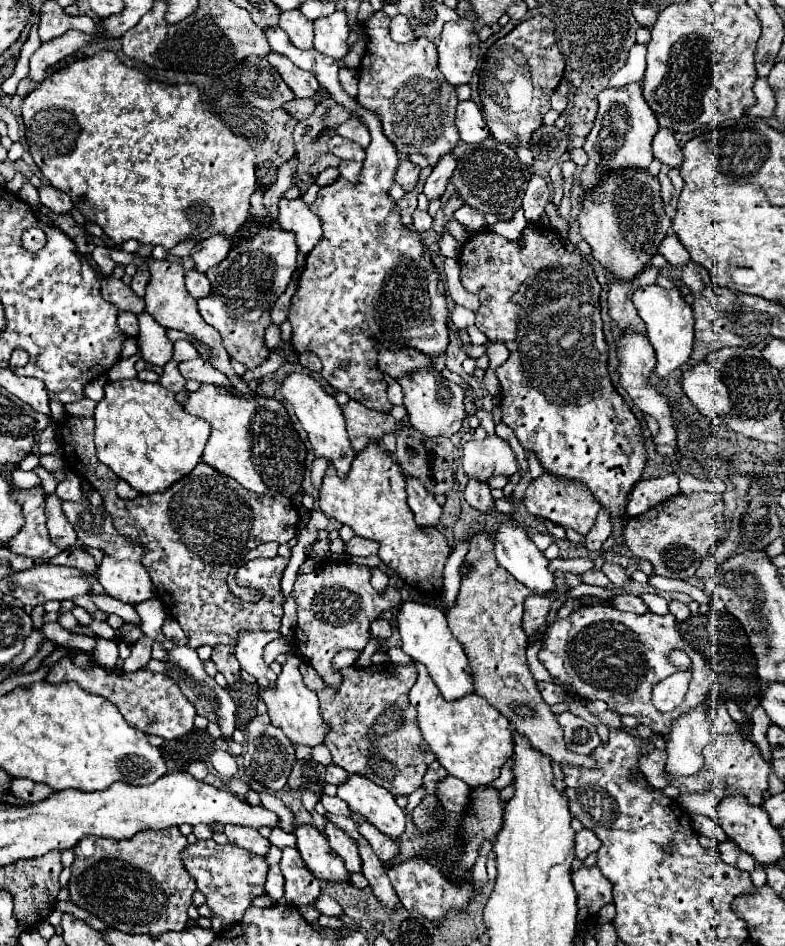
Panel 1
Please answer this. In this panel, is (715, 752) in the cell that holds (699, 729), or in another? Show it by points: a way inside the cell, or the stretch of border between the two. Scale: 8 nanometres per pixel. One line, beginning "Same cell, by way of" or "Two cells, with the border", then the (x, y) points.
Two cells, with the border (668, 775), (671, 775), (675, 778), (698, 777), (702, 769), (704, 768), (703, 750), (712, 742), (712, 739), (714, 737)

